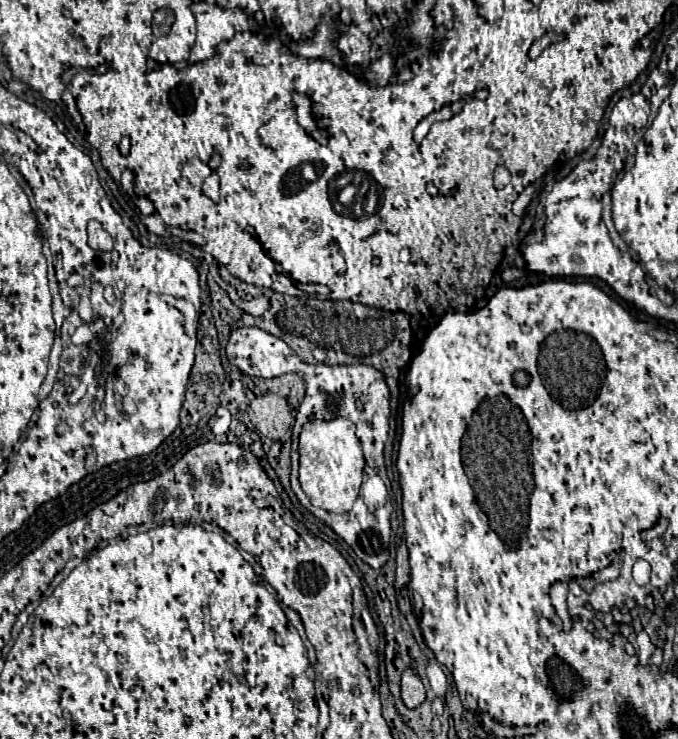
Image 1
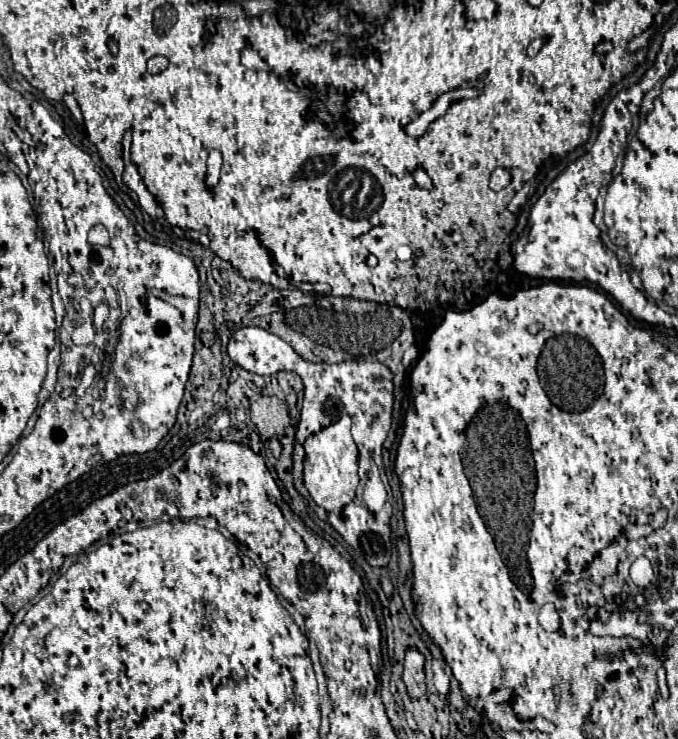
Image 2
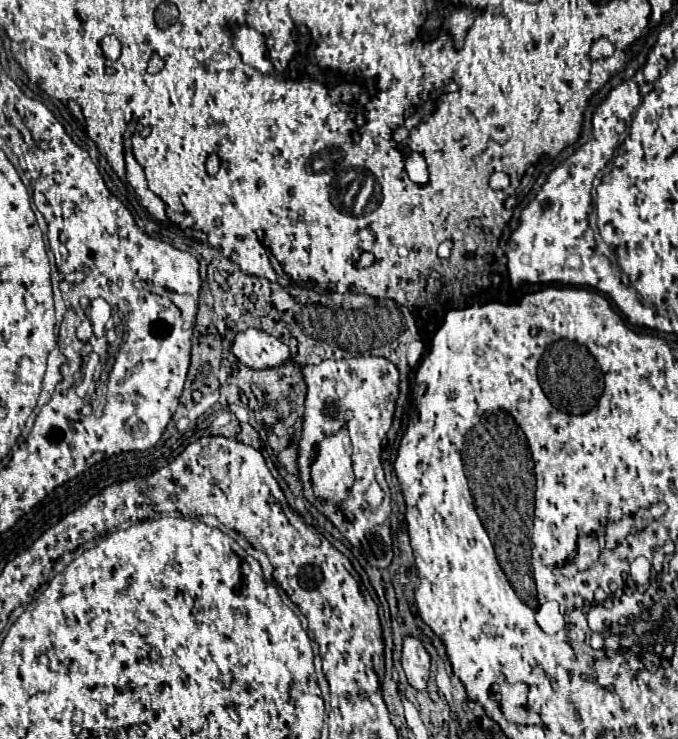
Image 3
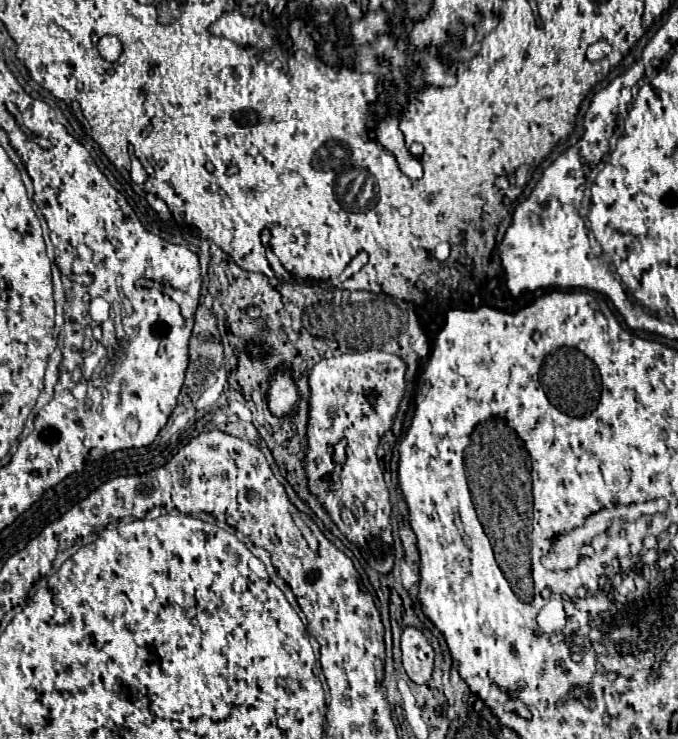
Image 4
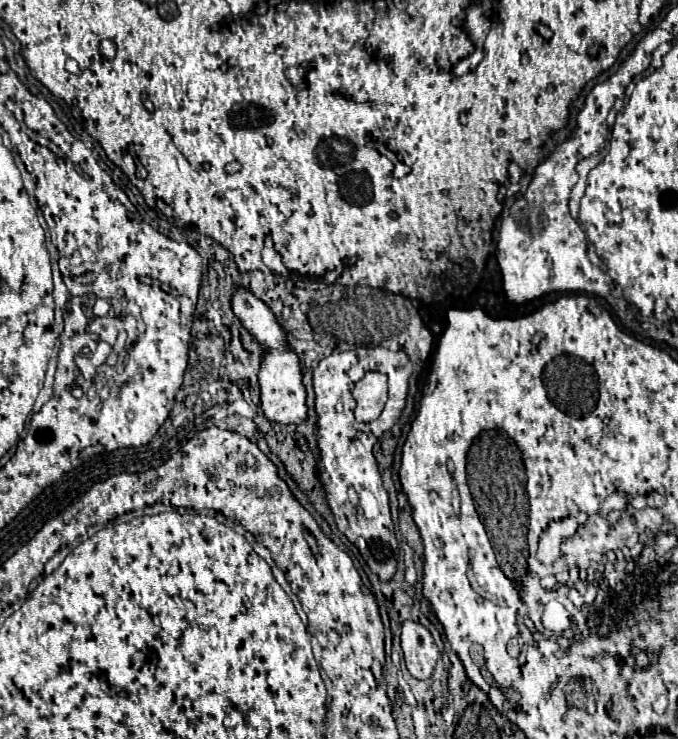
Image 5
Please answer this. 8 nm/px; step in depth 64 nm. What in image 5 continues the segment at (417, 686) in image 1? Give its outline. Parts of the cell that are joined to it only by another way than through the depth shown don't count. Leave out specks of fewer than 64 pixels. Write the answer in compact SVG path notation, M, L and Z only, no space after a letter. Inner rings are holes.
M412 620L402 624L402 652L408 672L416 680L426 680L432 676L432 670L438 660L438 648L430 632Z

